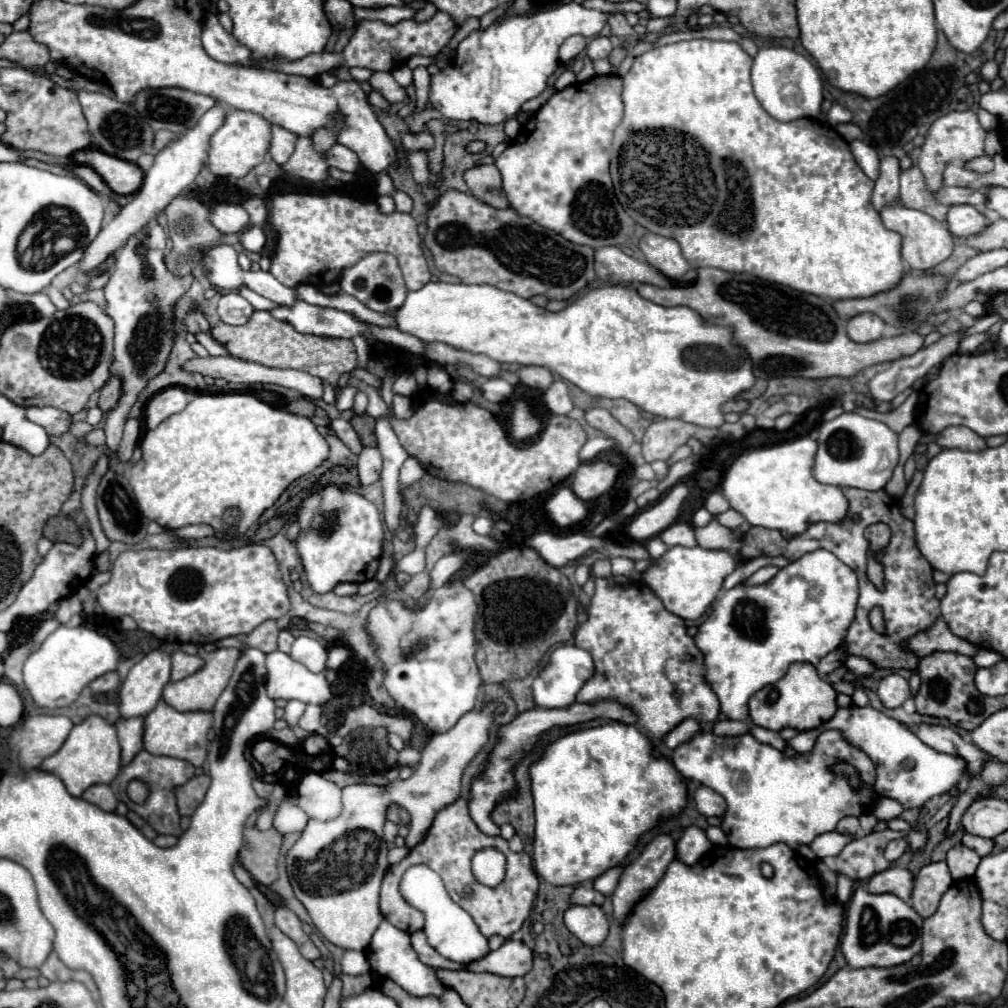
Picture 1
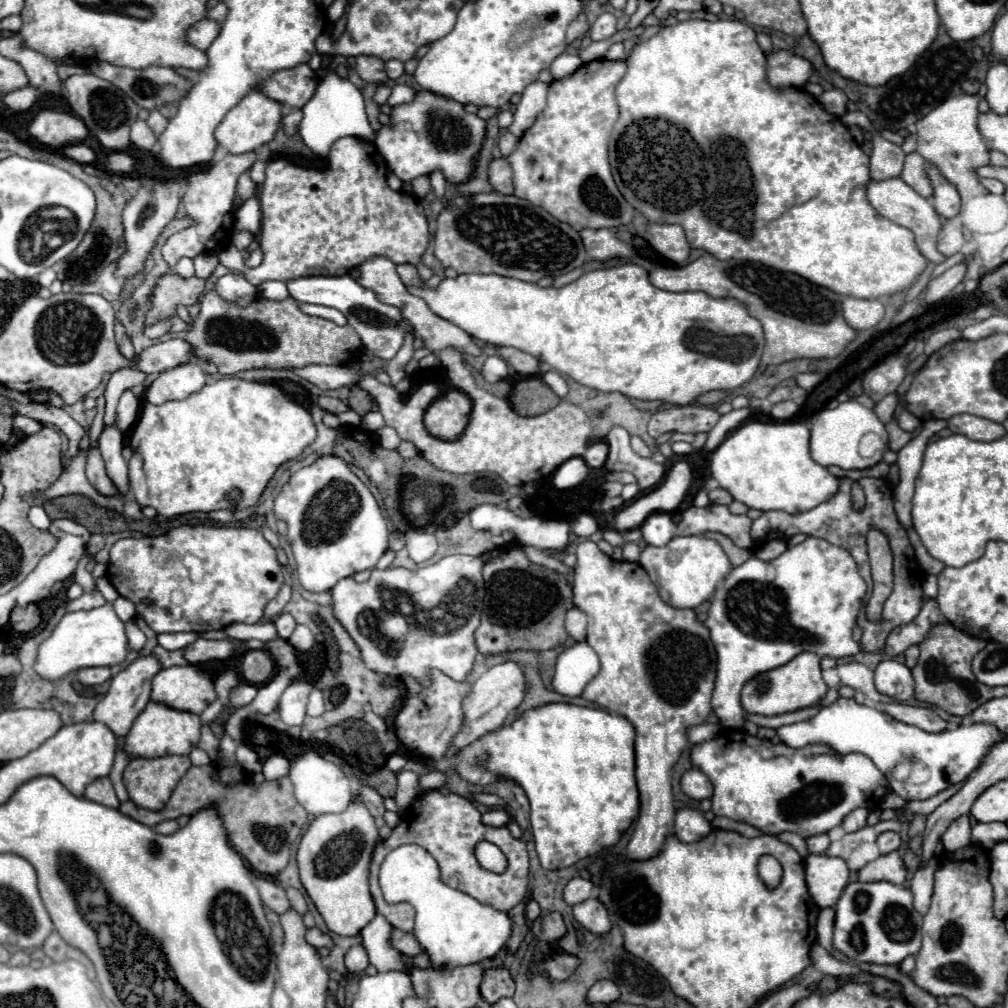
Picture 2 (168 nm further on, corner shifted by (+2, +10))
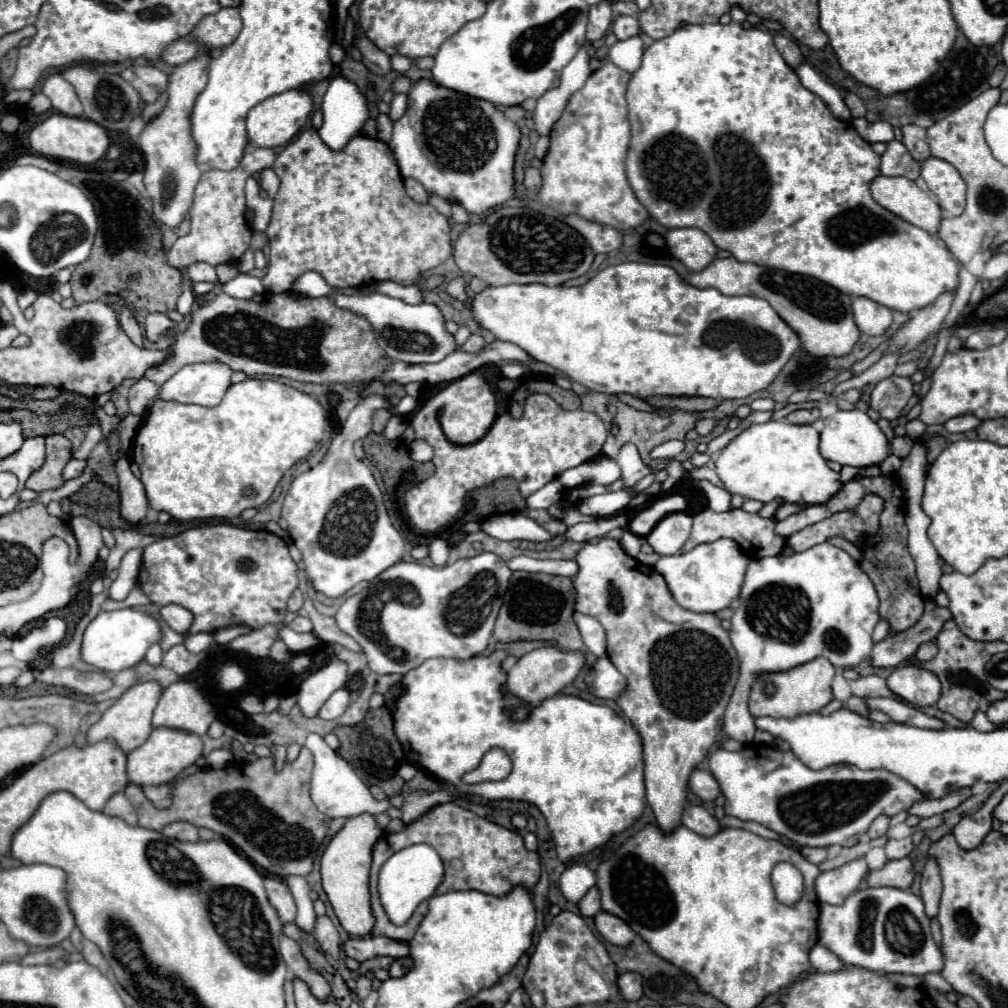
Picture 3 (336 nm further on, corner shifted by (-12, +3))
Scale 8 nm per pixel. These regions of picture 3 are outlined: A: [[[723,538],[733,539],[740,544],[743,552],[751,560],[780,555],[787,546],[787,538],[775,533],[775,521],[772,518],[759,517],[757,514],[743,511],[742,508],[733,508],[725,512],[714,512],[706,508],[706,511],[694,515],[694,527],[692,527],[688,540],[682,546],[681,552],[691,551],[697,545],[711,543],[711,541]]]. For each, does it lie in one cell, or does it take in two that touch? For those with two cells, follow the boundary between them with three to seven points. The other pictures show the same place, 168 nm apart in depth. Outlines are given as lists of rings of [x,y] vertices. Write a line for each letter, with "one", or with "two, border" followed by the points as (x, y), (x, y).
A: one

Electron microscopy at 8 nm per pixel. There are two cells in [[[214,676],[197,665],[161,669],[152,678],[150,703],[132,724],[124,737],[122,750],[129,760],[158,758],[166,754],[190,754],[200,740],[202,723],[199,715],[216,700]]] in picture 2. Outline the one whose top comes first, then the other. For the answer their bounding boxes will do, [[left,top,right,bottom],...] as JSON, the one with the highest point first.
[[150,665,216,715],[122,701,202,760]]

